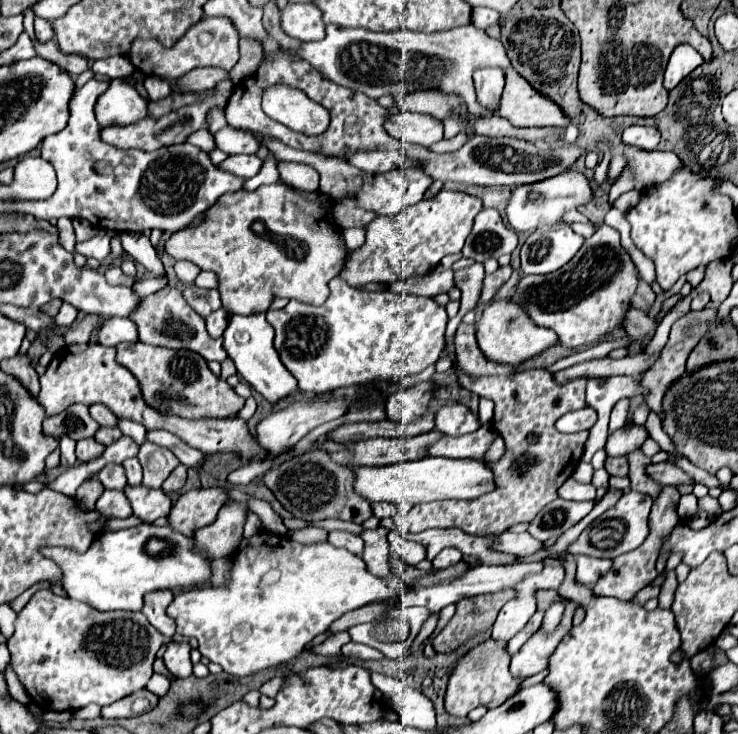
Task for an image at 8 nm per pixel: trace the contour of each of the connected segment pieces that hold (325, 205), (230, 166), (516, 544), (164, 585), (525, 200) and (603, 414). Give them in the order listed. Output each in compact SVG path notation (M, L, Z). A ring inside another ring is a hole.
M278 181L262 185L256 191L236 191L222 195L208 211L204 211L204 223L196 227L184 227L166 241L164 249L174 259L194 261L198 267L214 271L220 277L220 297L224 309L250 315L266 311L272 297L288 297L304 303L320 305L328 299L328 281L340 273L346 257L346 243L342 231L334 219L332 201L310 201L304 197L306 191Z
M230 155L226 157L218 167L224 169L224 171L230 171L238 177L244 177L244 179L250 179L258 173L262 161L256 157L256 155Z
M506 531L506 533L502 533L496 549L504 551L504 553L514 553L518 557L526 557L526 555L532 555L538 549L542 549L542 543L538 539L534 539L532 535L528 535L526 531L524 533Z
M148 523L122 531L108 531L98 537L86 553L48 547L42 555L54 559L62 567L62 585L68 595L96 607L98 611L140 611L144 607L144 595L150 591L178 591L194 585L202 587L212 579L212 559L204 559L204 555L196 551L192 537L174 533L170 527L156 527ZM152 537L164 541L164 549L158 555L150 555L146 549Z
M570 167L568 171L564 171L564 175L554 175L552 179L544 179L544 183L530 183L516 187L512 199L508 201L506 217L512 229L534 231L538 225L556 225L564 217L564 213L592 203L594 193L596 191L586 173L578 171L576 167Z
M592 377L588 381L588 385L586 385L586 403L598 411L598 423L608 423L608 417L610 417L612 407L620 399L630 397L634 393L646 393L642 387L636 385L636 379L634 377Z

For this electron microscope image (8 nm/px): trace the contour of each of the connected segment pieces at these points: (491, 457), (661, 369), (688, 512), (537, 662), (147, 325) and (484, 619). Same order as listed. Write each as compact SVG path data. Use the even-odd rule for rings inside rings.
M498 437L492 442L484 458L490 462L497 462L503 456L504 452L505 442L502 437Z
M712 305L704 307L702 311L690 311L690 313L686 313L684 317L680 317L680 319L672 325L670 339L668 339L666 347L662 349L660 357L658 357L656 363L654 363L654 365L644 373L640 385L642 385L644 389L648 389L646 405L658 413L661 421L664 420L664 413L662 413L660 401L662 401L662 395L664 395L666 387L668 387L674 379L678 379L678 377L684 373L684 369L686 369L686 359L688 359L690 351L692 351L692 349L698 345L698 341L708 333L708 327L710 327L714 321L716 321L716 309L714 309Z
M693 494L682 496L678 505L678 515L680 519L691 518L698 510L697 497Z
M566 605L562 623L560 623L560 627L552 635L536 633L534 637L530 637L522 645L522 649L512 657L512 665L510 665L510 673L516 679L526 679L526 677L532 677L532 675L544 671L546 661L550 657L548 653L556 649L556 645L560 643L560 639L572 627L572 615L574 615L574 605Z
M166 287L158 293L148 295L142 305L130 317L138 325L138 335L142 343L158 345L158 347L174 347L174 349L190 349L200 353L206 361L224 361L226 351L222 347L222 339L212 339L204 327L204 319L188 307L186 299L178 289Z
M512 589L502 593L492 593L492 595L460 599L456 603L454 617L440 631L440 635L434 637L432 647L438 653L456 651L464 641L474 637L478 631L488 631L496 621L496 615L502 609L502 605L510 599L514 599Z

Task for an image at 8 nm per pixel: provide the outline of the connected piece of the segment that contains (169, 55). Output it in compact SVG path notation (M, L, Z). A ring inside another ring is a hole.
M204 15L204 19L200 19L196 27L190 27L172 47L164 47L158 39L134 39L128 57L134 63L134 67L138 67L142 73L158 75L162 79L182 77L196 67L222 67L230 71L238 61L238 41L240 41L240 35L236 35L236 29L232 27L232 19ZM202 31L208 31L212 35L210 43L206 45L200 43Z

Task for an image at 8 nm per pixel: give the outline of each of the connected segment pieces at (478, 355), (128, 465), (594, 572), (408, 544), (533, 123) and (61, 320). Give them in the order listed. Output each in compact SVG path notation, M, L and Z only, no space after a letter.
M462 323L454 337L454 349L456 349L456 367L464 371L466 375L514 375L512 365L500 365L488 361L476 343L476 325Z
M134 457L134 459L126 459L122 465L126 469L128 485L140 485L142 483L142 465L140 465L140 461Z
M578 555L578 571L576 571L576 581L582 585L596 585L600 575L612 567L612 561L608 559L594 559L594 557L584 557Z
M390 533L388 539L392 541L398 557L406 563L406 565L416 565L420 563L424 557L426 557L426 547L420 545L420 543L414 543L414 541L406 541L402 537L398 537L396 533Z
M516 69L506 71L506 87L502 93L498 115L506 117L516 127L548 127L570 125L568 115L560 111L558 103L552 103L546 95L532 89Z
M62 303L60 311L58 311L58 315L56 315L56 325L62 325L62 327L70 325L70 323L76 319L76 313L78 313L78 311L76 311L70 303Z

